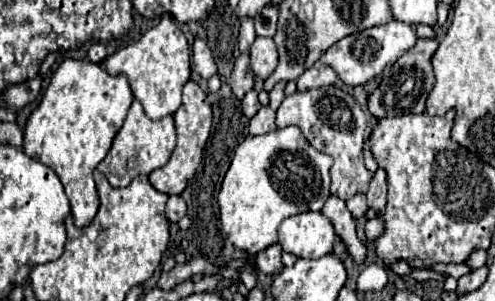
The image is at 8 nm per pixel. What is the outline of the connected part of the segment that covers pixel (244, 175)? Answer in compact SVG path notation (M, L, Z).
M296 125L276 129L258 137L246 137L238 145L230 169L226 171L226 177L222 181L222 189L218 193L222 231L226 231L226 237L232 241L234 247L248 251L250 255L264 251L278 241L278 225L286 217L304 211L320 211L324 207L326 199L330 197L330 167L332 157L316 151Z

